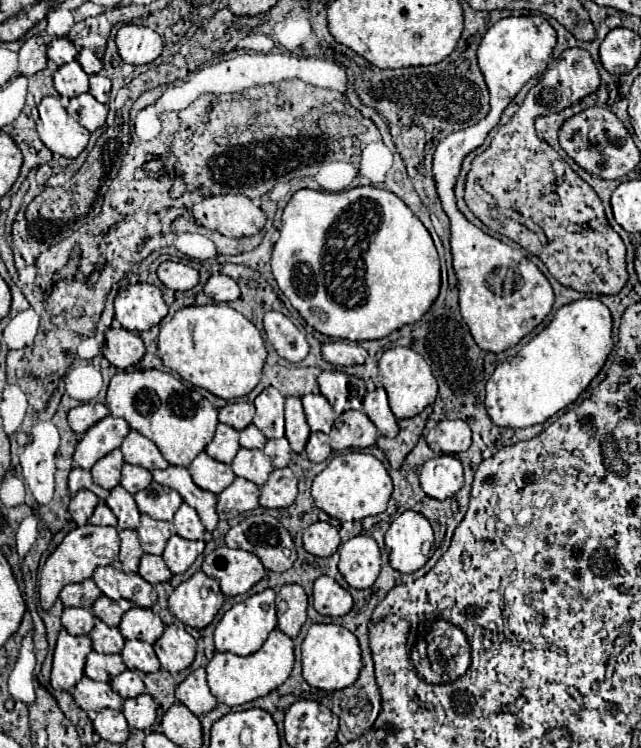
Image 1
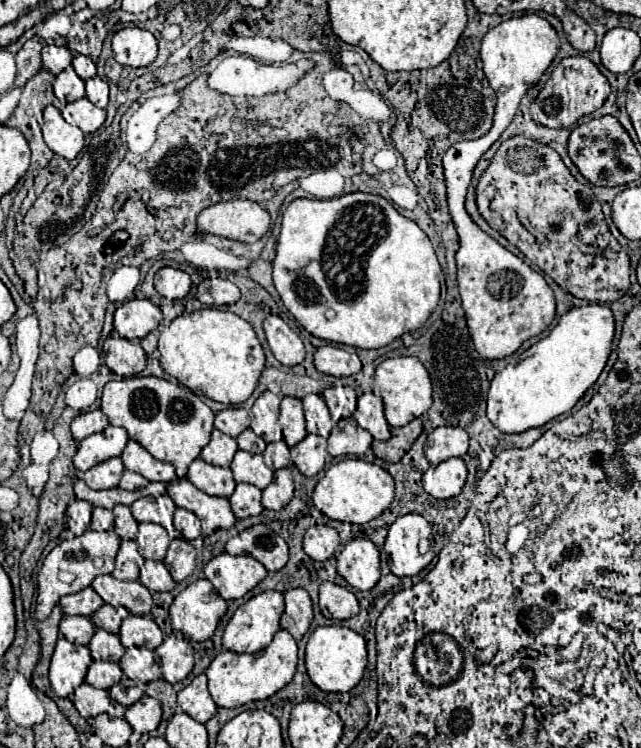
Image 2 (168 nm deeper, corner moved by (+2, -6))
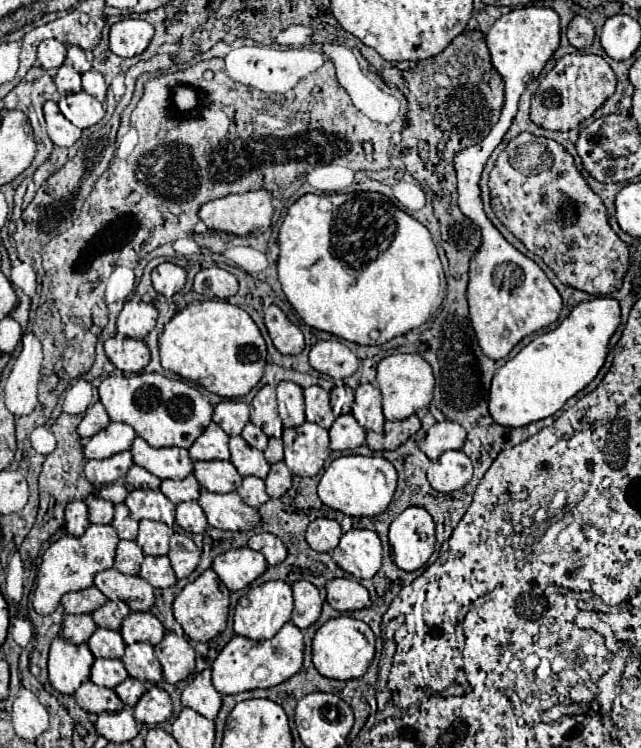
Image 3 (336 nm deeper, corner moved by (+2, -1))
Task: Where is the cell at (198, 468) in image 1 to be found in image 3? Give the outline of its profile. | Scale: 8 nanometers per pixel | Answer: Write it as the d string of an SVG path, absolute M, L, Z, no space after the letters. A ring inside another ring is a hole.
M196 461L194 477L212 493L230 493L242 483L242 475L230 461Z

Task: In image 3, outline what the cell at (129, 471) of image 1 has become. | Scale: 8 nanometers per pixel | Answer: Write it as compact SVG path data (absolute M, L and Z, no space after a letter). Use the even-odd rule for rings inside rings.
M132 465L128 475L126 475L126 483L130 487L136 487L136 489L152 489L152 491L158 491L160 489L160 479L156 475L152 475L150 471L138 467L138 465Z

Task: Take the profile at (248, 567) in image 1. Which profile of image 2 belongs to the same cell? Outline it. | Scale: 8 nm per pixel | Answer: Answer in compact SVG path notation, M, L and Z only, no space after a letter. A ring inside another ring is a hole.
M222 552L204 566L204 576L224 600L236 600L266 578L266 568L252 556L232 556Z

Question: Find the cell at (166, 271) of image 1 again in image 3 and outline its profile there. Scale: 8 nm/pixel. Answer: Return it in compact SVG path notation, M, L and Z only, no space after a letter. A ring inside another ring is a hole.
M168 261L160 263L152 271L152 285L164 297L172 297L174 293L178 293L184 287L184 281L186 281L186 271Z

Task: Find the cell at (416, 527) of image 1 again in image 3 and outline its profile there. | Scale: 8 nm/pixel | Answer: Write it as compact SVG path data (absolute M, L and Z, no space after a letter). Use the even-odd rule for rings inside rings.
M408 507L390 525L392 559L404 571L420 569L435 551L435 522L422 507Z

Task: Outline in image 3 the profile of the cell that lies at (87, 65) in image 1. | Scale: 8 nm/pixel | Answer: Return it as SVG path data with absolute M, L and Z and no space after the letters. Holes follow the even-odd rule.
M68 47L66 63L70 63L78 73L86 73L92 69L92 55L80 47Z

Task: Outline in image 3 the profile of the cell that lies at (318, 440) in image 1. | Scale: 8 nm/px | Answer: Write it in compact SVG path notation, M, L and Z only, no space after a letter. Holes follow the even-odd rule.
M310 421L284 429L282 441L284 461L288 469L298 477L314 477L330 455L328 431Z

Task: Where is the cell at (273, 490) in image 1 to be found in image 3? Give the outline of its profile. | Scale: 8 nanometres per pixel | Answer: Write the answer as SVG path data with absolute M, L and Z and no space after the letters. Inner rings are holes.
M280 461L280 463L270 465L270 473L268 473L268 477L266 477L266 493L268 493L272 499L278 499L278 497L282 497L290 487L292 487L292 473L290 473L290 469L286 467L286 463Z

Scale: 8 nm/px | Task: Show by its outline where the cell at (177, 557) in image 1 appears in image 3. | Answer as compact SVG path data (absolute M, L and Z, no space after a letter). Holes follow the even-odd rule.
M174 533L170 537L168 559L170 559L172 567L174 567L176 577L184 579L184 577L188 577L196 569L196 565L200 561L200 551L198 551L198 547L194 545L194 541L188 535Z

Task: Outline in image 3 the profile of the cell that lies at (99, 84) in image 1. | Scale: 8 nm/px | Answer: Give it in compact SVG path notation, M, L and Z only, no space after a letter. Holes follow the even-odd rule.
M88 71L88 73L84 73L82 75L82 89L88 93L88 95L92 95L92 97L96 97L98 101L104 101L106 99L106 83L104 83L104 77L102 77L102 73L98 73L98 71Z

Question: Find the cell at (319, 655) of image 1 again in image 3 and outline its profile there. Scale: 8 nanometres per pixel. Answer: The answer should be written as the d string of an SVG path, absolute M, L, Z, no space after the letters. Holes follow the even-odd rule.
M340 615L336 619L326 621L314 635L312 641L312 661L320 675L326 675L330 679L358 679L362 677L376 653L376 637L372 629L354 617Z

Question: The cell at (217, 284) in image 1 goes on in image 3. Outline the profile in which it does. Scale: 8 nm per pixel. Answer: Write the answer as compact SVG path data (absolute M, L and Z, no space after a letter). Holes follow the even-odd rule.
M220 267L200 269L194 277L194 291L204 295L206 299L228 299L238 291L238 281L232 273Z

